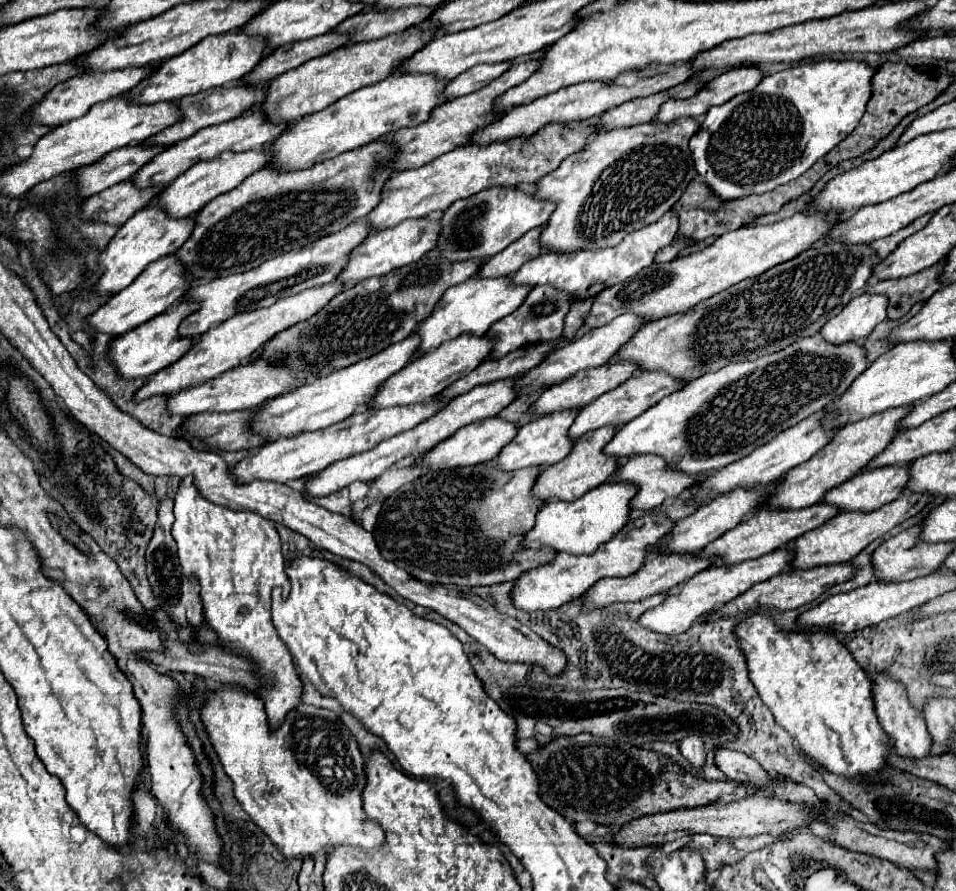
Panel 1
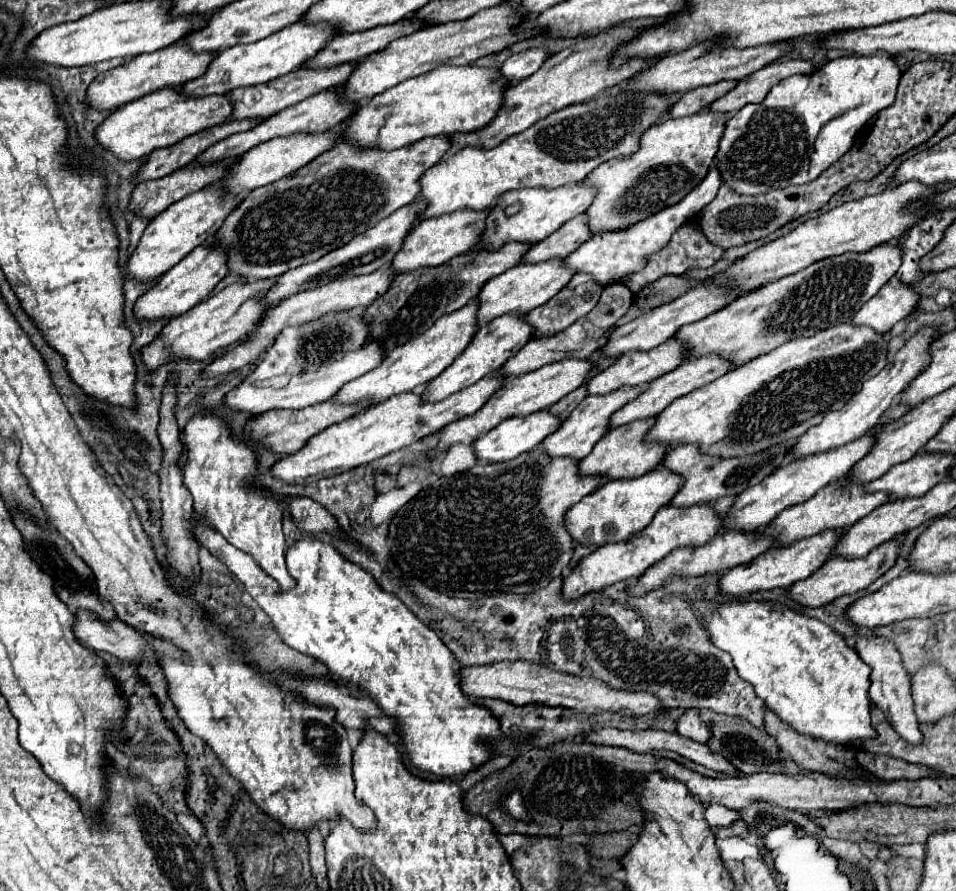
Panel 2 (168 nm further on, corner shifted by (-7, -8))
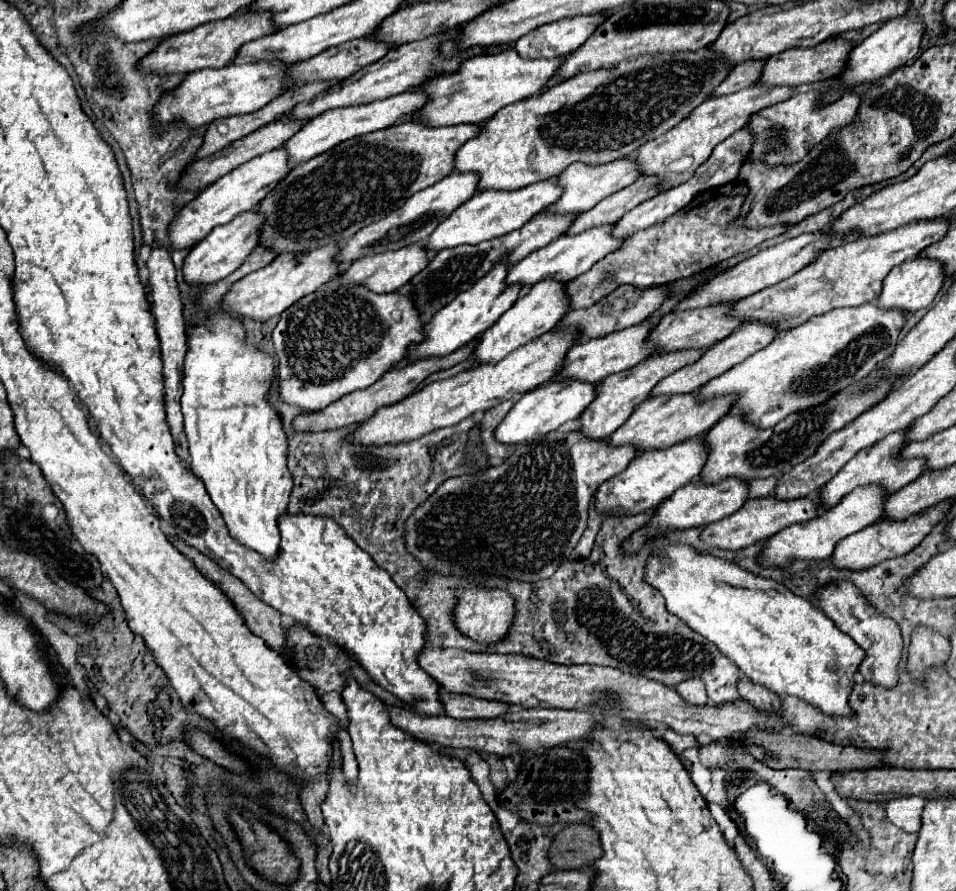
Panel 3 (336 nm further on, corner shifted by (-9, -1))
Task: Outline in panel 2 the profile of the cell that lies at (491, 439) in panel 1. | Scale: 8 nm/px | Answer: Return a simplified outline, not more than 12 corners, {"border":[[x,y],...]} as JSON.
{"border":[[550,410],[512,416],[474,442],[478,460],[506,462],[562,420]]}

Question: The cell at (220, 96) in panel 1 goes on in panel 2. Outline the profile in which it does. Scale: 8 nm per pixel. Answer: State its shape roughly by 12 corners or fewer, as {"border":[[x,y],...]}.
{"border":[[358,62],[300,68],[230,92],[232,118],[268,118],[344,84]]}

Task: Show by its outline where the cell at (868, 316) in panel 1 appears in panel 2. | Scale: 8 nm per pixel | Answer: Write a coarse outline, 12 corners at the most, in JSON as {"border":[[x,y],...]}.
{"border":[[888,282],[852,322],[890,332],[918,306],[910,284]]}

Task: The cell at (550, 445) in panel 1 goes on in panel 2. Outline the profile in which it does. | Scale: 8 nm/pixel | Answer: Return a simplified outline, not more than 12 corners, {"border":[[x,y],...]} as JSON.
{"border":[[642,386],[588,394],[542,442],[550,456],[586,458],[610,416]]}

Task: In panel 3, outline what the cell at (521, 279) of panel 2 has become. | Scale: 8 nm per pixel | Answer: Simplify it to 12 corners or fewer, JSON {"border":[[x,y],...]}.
{"border":[[610,225],[558,237],[512,265],[508,285],[568,283],[622,241]]}

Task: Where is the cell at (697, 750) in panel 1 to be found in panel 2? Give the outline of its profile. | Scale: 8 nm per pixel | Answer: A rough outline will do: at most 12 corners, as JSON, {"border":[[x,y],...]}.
{"border":[[688,708],[676,722],[678,734],[708,742],[710,732],[698,708]]}

